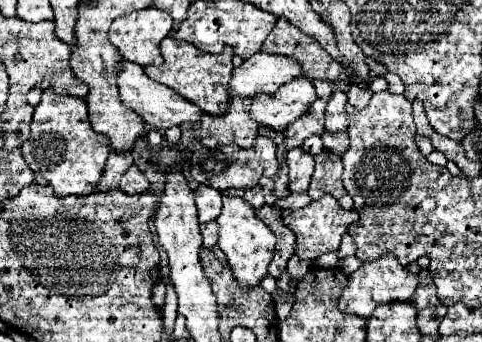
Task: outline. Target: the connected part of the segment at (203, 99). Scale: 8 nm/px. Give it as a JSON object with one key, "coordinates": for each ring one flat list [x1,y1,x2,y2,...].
{"coordinates":[[173,37,163,39,161,43,161,55,165,59,165,63,161,67,147,67,145,73,157,81,163,83,167,87,171,87,173,91,177,91,181,97,185,97,187,101,195,103,199,109,203,109,203,113,207,115,225,115,227,113,227,101,229,101,229,81,231,81,231,71,233,71,233,51,231,47,225,47,223,53,219,55,211,55,211,53,203,53,197,47,193,47,187,41,177,41]]}

